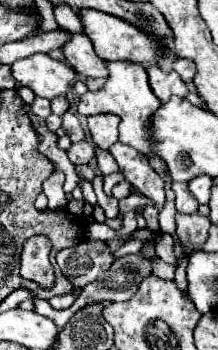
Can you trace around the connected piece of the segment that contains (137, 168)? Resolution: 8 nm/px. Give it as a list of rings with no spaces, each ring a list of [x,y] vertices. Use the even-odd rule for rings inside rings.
[[[115,143],[109,151],[115,157],[125,181],[129,181],[139,193],[149,197],[155,203],[155,207],[161,211],[165,203],[163,179],[151,169],[149,161],[133,147],[127,147],[123,143]]]

